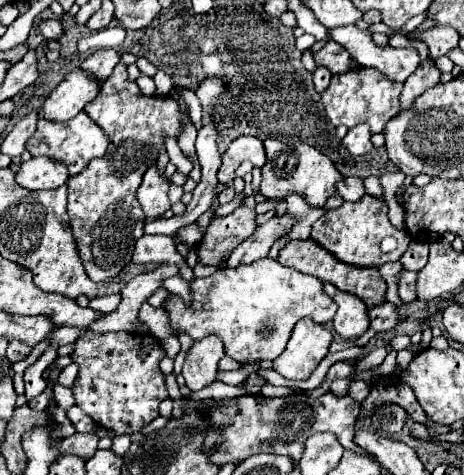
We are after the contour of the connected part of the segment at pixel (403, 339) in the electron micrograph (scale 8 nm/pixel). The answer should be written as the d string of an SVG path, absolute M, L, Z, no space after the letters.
M408 335L396 336L390 341L390 345L396 351L400 351L402 349L411 349L414 354L423 350L420 343L412 344L410 337Z

